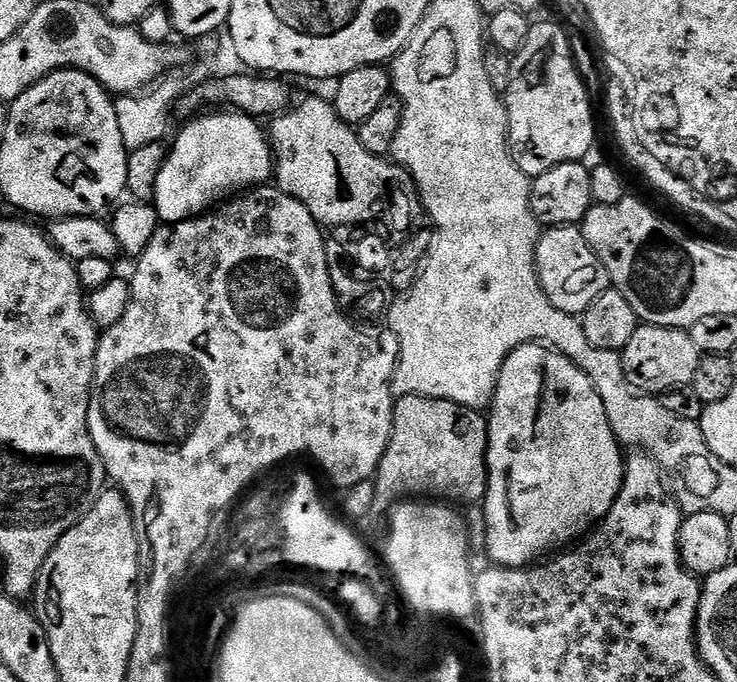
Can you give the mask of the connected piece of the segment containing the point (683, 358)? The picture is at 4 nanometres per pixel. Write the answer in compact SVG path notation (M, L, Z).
M641 323L640 328L634 330L630 342L626 342L620 361L626 378L637 393L658 394L670 390L670 386L687 389L694 378L694 370L698 370L701 355L687 330Z

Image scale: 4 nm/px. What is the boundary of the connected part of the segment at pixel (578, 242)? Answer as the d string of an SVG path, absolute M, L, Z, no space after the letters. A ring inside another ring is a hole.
M567 224L557 228L544 228L536 243L536 273L546 298L558 310L579 317L610 286L606 266L586 242L583 227Z

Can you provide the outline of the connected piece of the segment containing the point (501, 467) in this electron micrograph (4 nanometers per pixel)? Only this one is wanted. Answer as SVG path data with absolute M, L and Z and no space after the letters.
M541 343L524 344L511 352L500 371L486 419L488 489L482 509L484 544L493 565L527 568L543 561L553 550L579 541L606 518L622 490L626 456L620 453L622 445L610 426L610 418L606 418L606 406L598 398L594 382L570 358Z

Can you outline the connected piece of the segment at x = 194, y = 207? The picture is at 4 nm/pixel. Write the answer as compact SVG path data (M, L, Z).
M218 110L213 114L201 114L195 118L189 119L188 124L176 136L176 141L171 141L168 149L168 157L162 166L162 170L158 174L158 182L156 183L156 199L154 207L156 212L160 215L161 221L164 224L181 224L184 220L194 220L197 216L204 215L205 212L215 209L217 206L225 203L229 198L235 197L237 194L243 194L249 190L255 190L261 186L267 185L274 176L274 153L269 140L264 132L259 128L257 121L253 117L245 116L241 113L231 110Z

